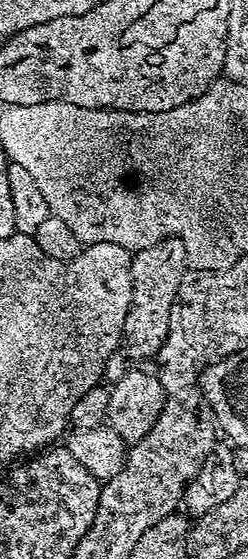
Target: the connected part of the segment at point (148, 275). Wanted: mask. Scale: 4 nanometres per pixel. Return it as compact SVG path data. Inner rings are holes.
M173 238L160 250L136 253L132 257L132 261L131 306L127 310L125 319L123 344L124 347L129 347L135 355L149 360L152 356L156 357L167 342L171 308L175 305L181 287L187 280L187 276L185 276L186 254L179 239Z

